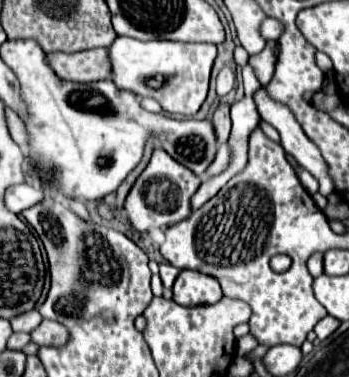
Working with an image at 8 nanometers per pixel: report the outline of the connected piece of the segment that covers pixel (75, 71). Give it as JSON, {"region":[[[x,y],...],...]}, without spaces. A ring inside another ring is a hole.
{"region":[[[89,49],[79,53],[49,53],[47,65],[55,71],[57,77],[75,83],[93,83],[111,79],[111,59],[109,49]]]}

